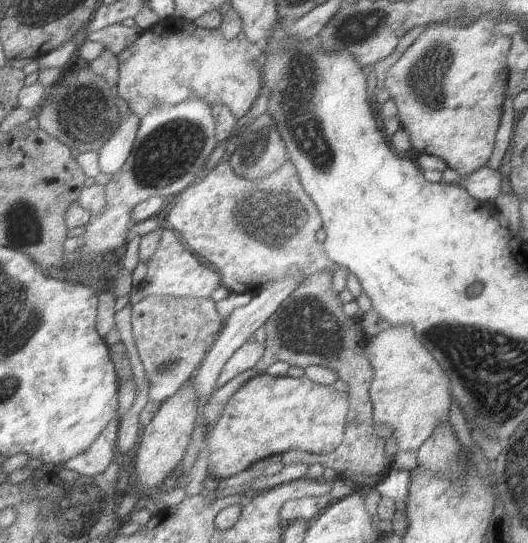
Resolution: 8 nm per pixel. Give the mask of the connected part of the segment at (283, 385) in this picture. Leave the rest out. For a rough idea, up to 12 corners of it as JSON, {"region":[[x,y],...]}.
{"region":[[255,376],[207,442],[209,476],[267,456],[329,454],[349,396],[309,380]]}

